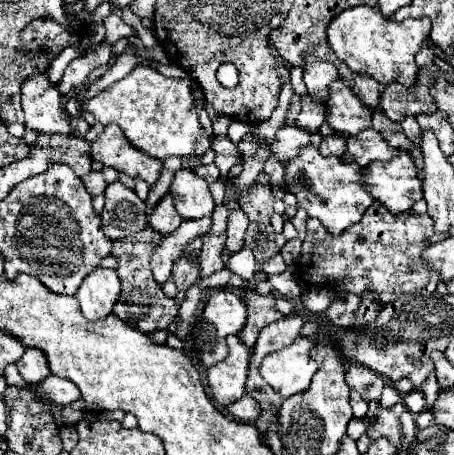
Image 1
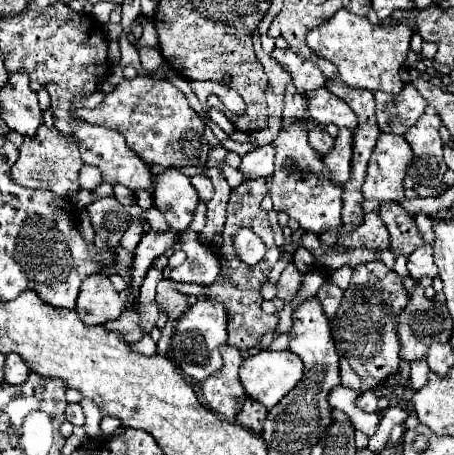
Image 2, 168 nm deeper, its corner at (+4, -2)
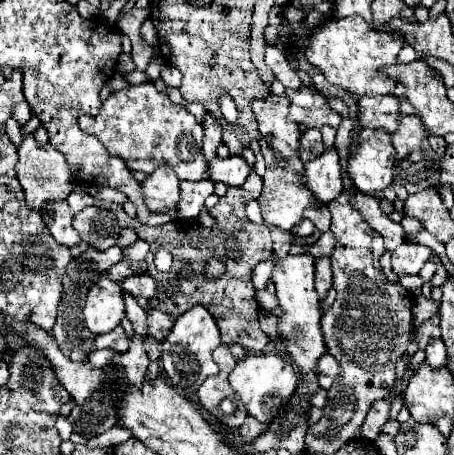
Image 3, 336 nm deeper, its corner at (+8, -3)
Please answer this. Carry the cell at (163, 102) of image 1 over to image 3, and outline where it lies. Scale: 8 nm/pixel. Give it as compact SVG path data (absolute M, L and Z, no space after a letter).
M152 82L128 86L112 92L102 104L98 116L80 116L78 126L94 134L108 154L122 158L128 170L140 170L144 174L154 172L158 166L170 166L180 180L202 180L206 172L206 160L202 154L204 128L198 120L178 104L172 104L166 92L158 92Z

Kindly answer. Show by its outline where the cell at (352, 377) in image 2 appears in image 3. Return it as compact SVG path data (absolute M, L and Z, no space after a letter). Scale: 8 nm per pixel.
M322 354L316 364L316 376L318 376L318 384L322 388L332 386L332 382L336 382L336 378L340 378L336 358L332 358L330 354Z

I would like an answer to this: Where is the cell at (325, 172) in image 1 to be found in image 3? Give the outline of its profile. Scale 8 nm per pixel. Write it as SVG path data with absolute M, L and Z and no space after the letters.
M270 94L264 100L254 100L252 102L252 112L256 114L258 120L258 130L262 134L260 146L262 154L266 160L266 174L264 174L264 188L262 194L258 196L258 204L262 210L262 220L264 226L268 228L280 228L280 230L290 230L302 220L302 212L308 206L318 208L320 202L312 198L312 192L302 184L304 180L304 164L298 158L298 140L300 140L300 126L294 122L288 122L288 98L286 96L274 96Z

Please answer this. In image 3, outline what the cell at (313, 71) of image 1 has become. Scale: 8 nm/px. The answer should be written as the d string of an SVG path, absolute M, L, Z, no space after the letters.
M266 46L266 64L272 70L272 74L284 84L284 88L302 88L302 82L290 68L284 52L276 46Z

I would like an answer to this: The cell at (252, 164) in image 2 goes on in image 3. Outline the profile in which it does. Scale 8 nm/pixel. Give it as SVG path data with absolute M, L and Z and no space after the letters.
M242 156L214 158L208 164L208 178L212 182L222 182L226 186L240 186L250 174L250 166Z

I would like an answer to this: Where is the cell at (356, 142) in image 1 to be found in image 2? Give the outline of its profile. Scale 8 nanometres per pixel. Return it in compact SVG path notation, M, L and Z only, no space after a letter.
M340 129L332 153L324 155L324 165L326 165L328 177L332 177L332 181L346 183L350 179L352 149L354 149L354 131L352 129Z

